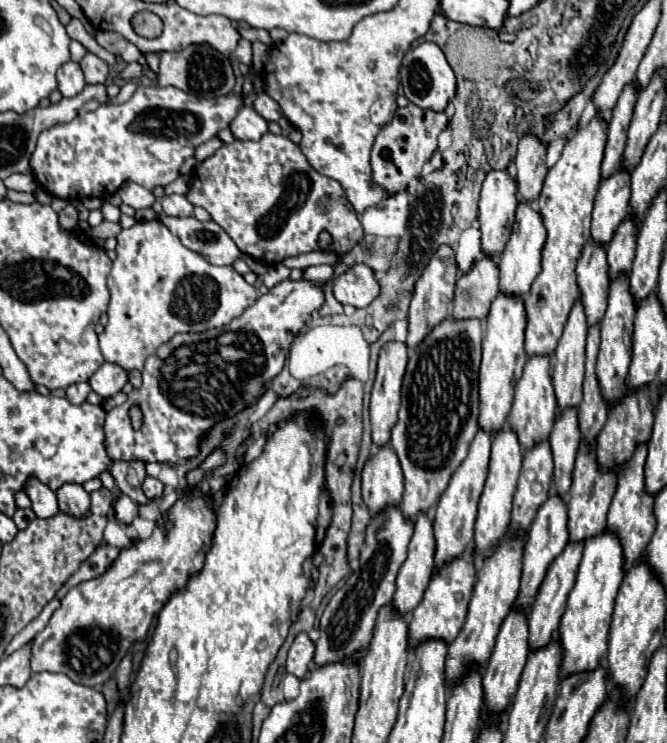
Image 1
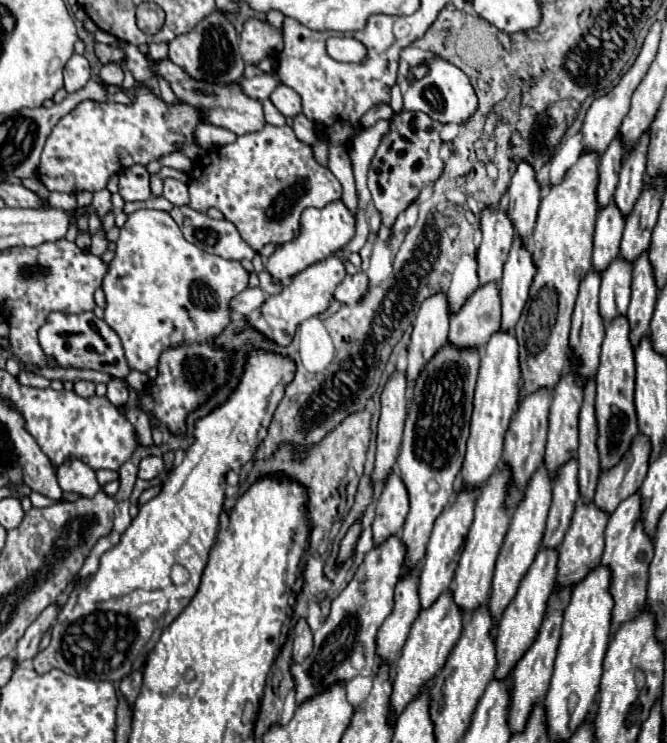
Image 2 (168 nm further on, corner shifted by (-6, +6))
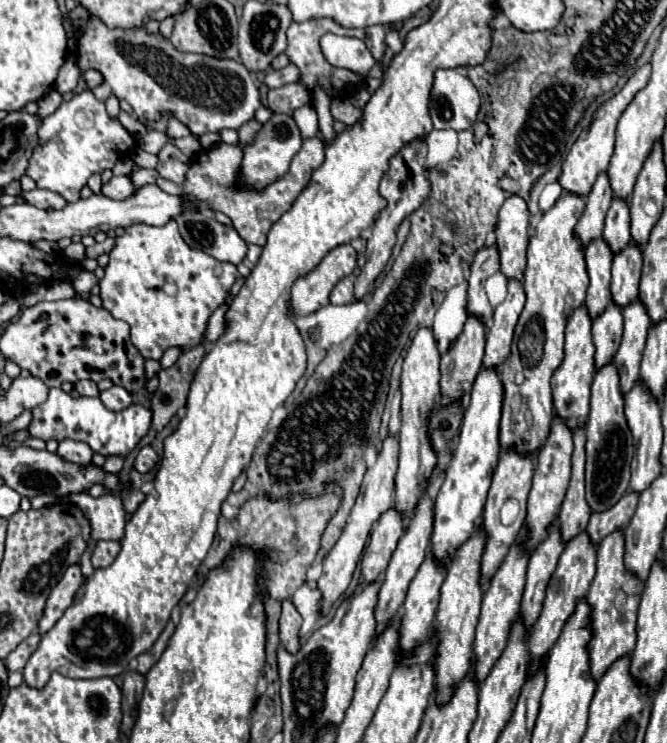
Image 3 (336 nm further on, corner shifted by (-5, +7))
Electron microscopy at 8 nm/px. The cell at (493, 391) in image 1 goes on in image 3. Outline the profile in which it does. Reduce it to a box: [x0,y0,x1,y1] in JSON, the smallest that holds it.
[431,368,503,562]

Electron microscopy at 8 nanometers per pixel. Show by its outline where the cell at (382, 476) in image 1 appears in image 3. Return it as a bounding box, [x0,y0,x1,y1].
[361,506,405,582]

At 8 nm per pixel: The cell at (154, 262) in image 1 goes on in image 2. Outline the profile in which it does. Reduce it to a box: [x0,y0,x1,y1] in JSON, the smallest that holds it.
[102,209,248,371]

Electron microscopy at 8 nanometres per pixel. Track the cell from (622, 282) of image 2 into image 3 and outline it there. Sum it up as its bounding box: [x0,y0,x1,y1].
[593,302,623,368]

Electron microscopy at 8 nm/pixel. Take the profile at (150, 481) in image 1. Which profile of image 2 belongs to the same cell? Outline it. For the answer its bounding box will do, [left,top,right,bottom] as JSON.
[138,457,164,479]

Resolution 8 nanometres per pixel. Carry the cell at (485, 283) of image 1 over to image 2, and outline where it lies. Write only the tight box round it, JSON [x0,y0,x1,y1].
[448,285,500,349]

